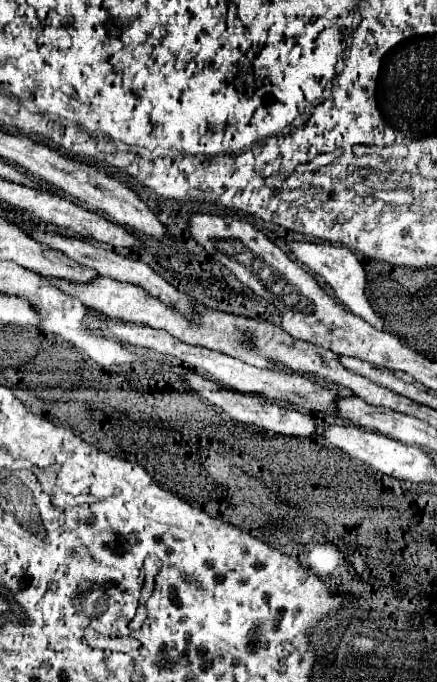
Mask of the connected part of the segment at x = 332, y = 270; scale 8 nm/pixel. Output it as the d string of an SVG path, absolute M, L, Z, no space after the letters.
M288 241L286 243L288 249L294 253L294 257L304 263L310 271L314 271L316 275L320 275L338 295L338 299L360 319L364 319L366 323L370 323L376 329L382 329L382 319L374 313L374 309L370 307L368 299L366 299L366 275L364 269L360 265L360 261L356 259L356 255L346 249L346 247L334 247L330 243L308 243L308 241Z

